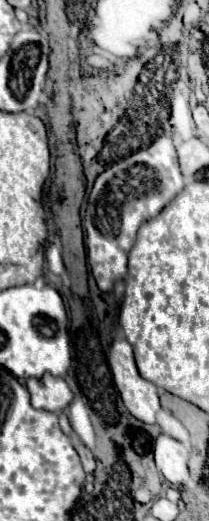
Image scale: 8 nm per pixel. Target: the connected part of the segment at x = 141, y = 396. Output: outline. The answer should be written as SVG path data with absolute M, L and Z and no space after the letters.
M115 339L108 353L114 384L126 409L144 424L158 425L158 411L166 411L160 401L160 389L140 377L132 345L128 340Z

